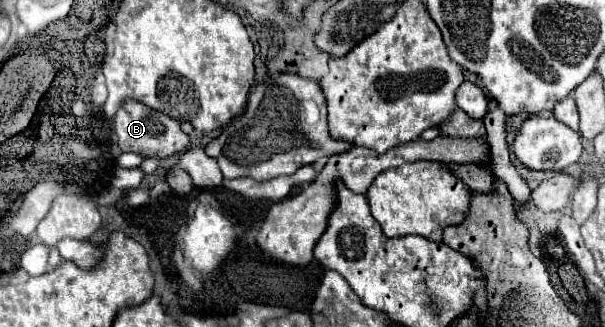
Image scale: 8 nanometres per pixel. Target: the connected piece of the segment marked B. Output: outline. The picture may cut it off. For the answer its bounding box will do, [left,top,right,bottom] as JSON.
[114,101,190,159]

